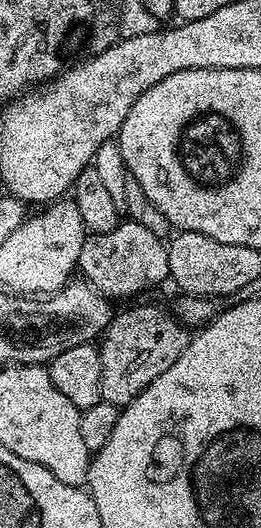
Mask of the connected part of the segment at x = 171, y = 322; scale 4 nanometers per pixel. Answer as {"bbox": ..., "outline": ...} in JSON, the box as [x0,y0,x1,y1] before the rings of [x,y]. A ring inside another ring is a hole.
{"bbox":[98,304,188,406],"outline":[[[139,304],[124,312],[116,311],[98,345],[101,358],[101,399],[122,406],[137,398],[145,386],[165,374],[165,370],[169,370],[169,366],[181,358],[188,339],[188,329],[172,313],[170,316],[165,309],[155,304]]]}

